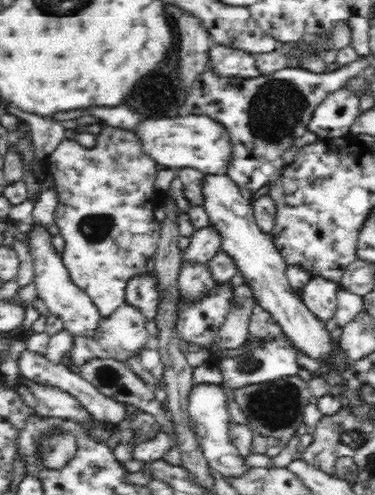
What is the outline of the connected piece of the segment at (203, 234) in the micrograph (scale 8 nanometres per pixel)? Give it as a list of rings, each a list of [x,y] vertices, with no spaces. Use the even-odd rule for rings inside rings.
[[[212,224],[197,228],[190,240],[188,248],[182,252],[182,259],[206,262],[222,251],[222,233]]]

